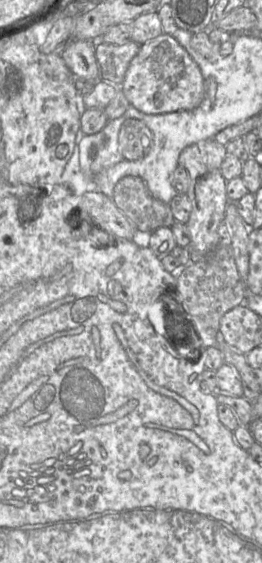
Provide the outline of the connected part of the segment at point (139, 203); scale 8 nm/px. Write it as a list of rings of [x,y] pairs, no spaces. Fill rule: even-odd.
[[[126,176],[114,187],[112,201],[141,236],[175,222],[169,204],[154,198],[140,177]]]

